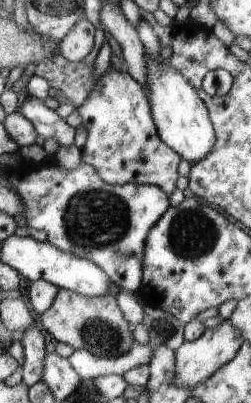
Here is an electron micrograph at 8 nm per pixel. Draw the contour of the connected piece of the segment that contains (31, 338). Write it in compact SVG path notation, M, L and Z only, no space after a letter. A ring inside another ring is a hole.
M32 326L20 334L18 340L24 350L24 364L22 364L22 383L31 387L43 377L44 359L47 355L44 336L37 327Z

